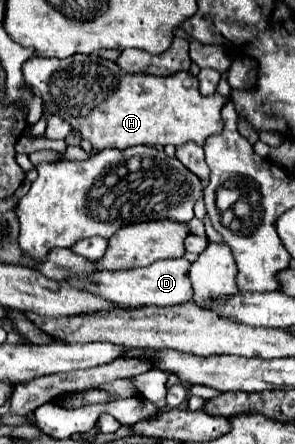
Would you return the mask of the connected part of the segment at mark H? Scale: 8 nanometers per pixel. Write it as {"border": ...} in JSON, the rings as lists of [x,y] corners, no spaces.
{"border":[[[73,54],[69,58],[43,58],[33,56],[23,64],[25,82],[43,98],[45,108],[71,124],[83,140],[91,142],[93,150],[117,148],[125,150],[129,146],[181,146],[189,140],[203,144],[207,136],[219,134],[223,130],[221,108],[227,98],[213,94],[201,96],[197,78],[191,72],[175,72],[169,76],[151,76],[151,74],[129,74],[117,66],[117,62],[105,60],[97,54]]]}

